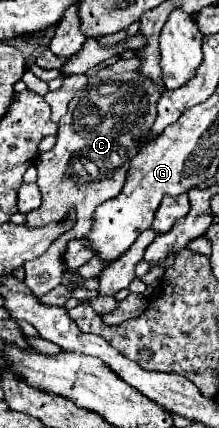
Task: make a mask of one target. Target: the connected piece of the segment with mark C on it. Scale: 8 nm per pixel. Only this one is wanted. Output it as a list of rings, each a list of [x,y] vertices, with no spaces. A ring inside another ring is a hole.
[[[108,69],[98,71],[98,75],[88,79],[88,85],[80,89],[70,105],[68,113],[58,123],[58,141],[54,149],[38,157],[38,187],[42,191],[42,205],[26,213],[26,227],[44,227],[46,223],[58,223],[74,211],[76,221],[66,235],[58,237],[38,259],[24,263],[24,283],[34,291],[34,295],[46,295],[58,287],[68,273],[64,267],[62,253],[66,253],[66,243],[86,237],[92,231],[94,211],[106,199],[120,195],[130,161],[138,151],[134,151],[134,139],[144,137],[154,119],[156,103],[164,89],[154,87],[146,75],[138,71],[132,73],[112,73]],[[72,165],[86,165],[86,179],[82,179]]]

